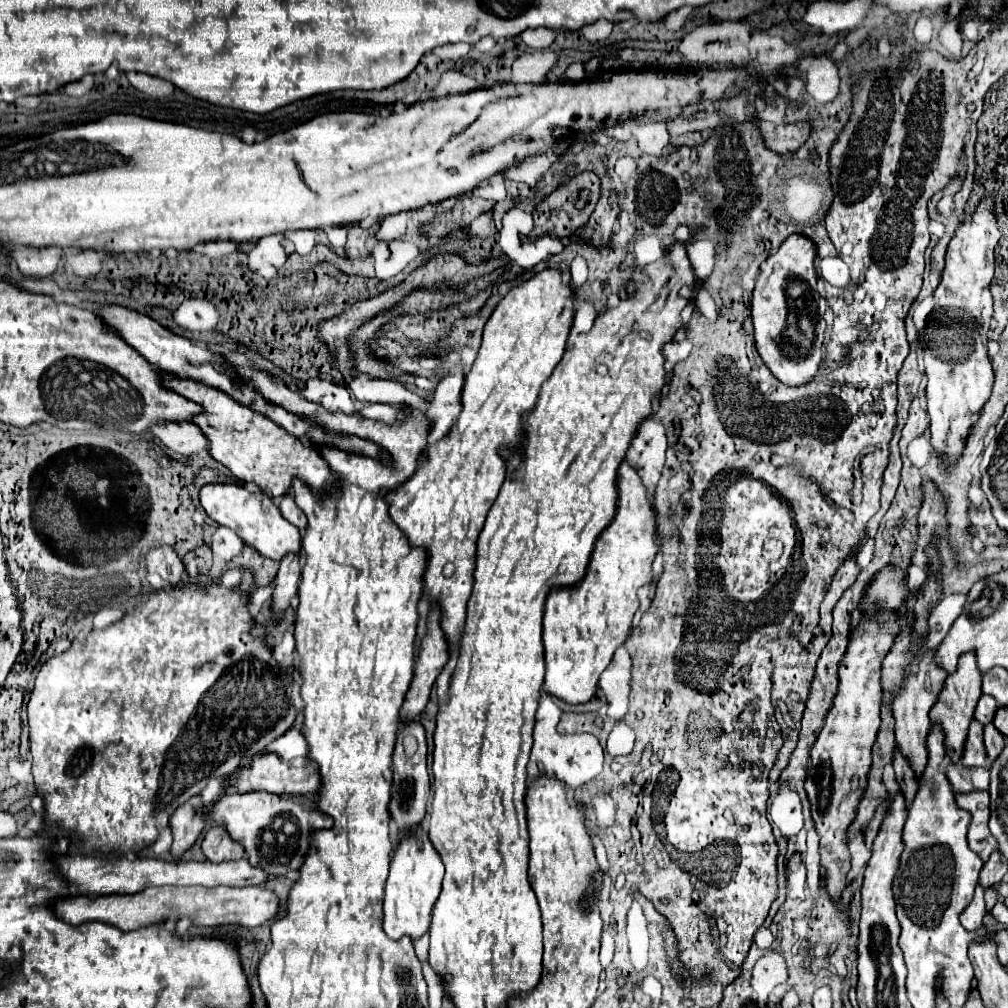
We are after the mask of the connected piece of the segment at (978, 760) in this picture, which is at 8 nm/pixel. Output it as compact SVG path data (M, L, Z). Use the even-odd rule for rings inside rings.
M975 719L971 721L971 727L969 727L961 763L965 767L987 767L987 751L983 745L983 725Z

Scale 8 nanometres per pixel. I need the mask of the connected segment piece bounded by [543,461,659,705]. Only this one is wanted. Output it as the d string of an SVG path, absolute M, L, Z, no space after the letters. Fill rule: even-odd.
M623 461L619 467L617 487L619 487L619 503L617 503L615 519L597 539L585 579L573 587L553 589L551 595L547 597L547 605L545 605L545 617L543 617L545 683L543 683L543 689L545 689L545 693L549 693L557 699L563 699L565 703L571 703L571 705L585 703L595 695L599 675L611 663L615 649L625 643L625 639L631 631L633 615L639 609L637 589L653 581L651 565L659 553L659 545L655 545L655 541L659 537L655 507L647 497L647 491L645 491L645 485L643 485L639 473L635 473L635 467L631 467L627 461Z

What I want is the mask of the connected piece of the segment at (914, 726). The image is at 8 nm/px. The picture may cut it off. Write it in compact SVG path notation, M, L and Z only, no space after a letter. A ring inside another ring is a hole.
M927 651L921 657L919 673L905 677L901 691L895 695L895 701L893 701L897 749L903 753L907 763L911 763L911 769L913 769L913 775L915 775L917 781L923 777L923 769L927 765L927 733L931 731L929 711L935 705L935 701L937 701L937 697L939 697L939 693L943 689L945 677L947 677L947 673L943 673L943 669L937 667L933 651Z

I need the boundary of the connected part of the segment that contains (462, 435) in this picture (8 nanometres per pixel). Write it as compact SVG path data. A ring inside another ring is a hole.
M549 267L535 273L529 281L513 287L491 313L485 329L479 355L465 375L465 385L461 391L461 413L447 437L429 445L427 463L421 465L409 481L397 487L389 497L389 513L397 527L407 535L411 545L421 545L429 549L429 561L425 571L425 585L429 589L431 601L439 601L443 621L441 627L449 639L451 651L457 647L463 633L467 597L471 595L473 571L475 571L475 545L483 529L483 521L491 505L495 503L499 489L505 481L505 461L497 453L499 447L519 445L523 441L521 433L521 413L531 411L537 403L539 389L543 381L553 373L555 365L565 353L567 337L573 327L575 307L573 307L573 289L561 279L561 269Z

